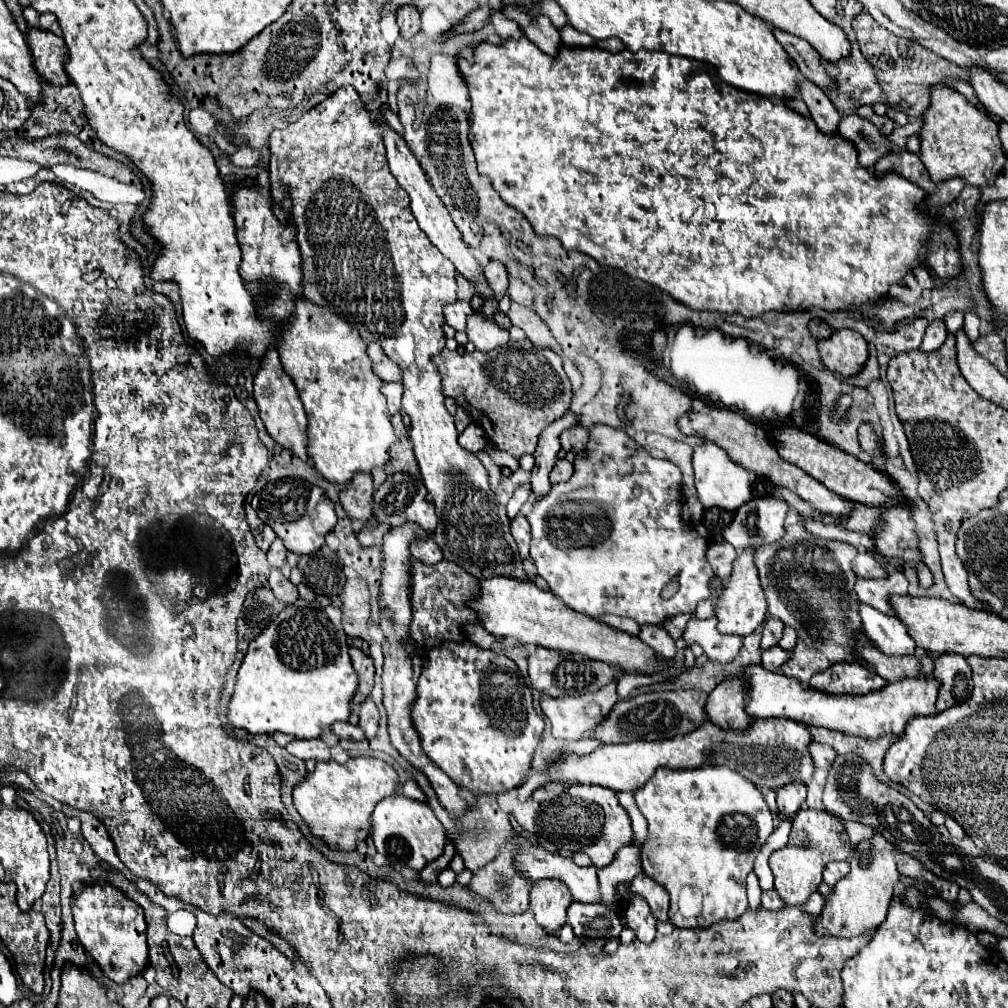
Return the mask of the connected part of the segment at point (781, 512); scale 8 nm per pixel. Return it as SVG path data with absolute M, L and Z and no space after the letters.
M758 497L744 503L732 523L724 529L724 539L738 551L776 543L784 537L784 517L788 503L776 497Z

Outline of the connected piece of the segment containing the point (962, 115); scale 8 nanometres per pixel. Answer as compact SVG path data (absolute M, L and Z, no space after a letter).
M934 85L930 91L930 107L928 111L924 111L922 115L924 125L920 129L920 159L926 165L930 179L934 183L938 183L940 179L952 179L952 177L960 177L964 183L968 185L976 185L976 187L984 187L984 185L992 185L998 177L998 173L1004 167L1006 155L1002 151L1002 143L998 139L998 125L986 117L976 105L972 105L962 93L958 93L956 89L950 89L948 85Z

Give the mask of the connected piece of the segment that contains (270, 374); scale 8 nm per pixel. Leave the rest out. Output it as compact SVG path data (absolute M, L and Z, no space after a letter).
M270 347L266 351L266 357L262 359L262 365L258 369L258 375L254 377L254 399L258 403L260 417L266 425L268 435L278 445L292 451L296 457L300 457L302 461L310 461L310 455L308 455L308 449L306 449L308 447L308 435L306 435L308 419L306 419L304 407L298 399L296 387L294 387L292 379L284 373L284 369L280 365L280 359L278 359L278 351L274 347Z

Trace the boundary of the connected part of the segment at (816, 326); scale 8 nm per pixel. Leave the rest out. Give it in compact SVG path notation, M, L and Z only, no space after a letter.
M813 319L808 324L811 335L817 340L826 339L832 334L830 327L819 319Z

